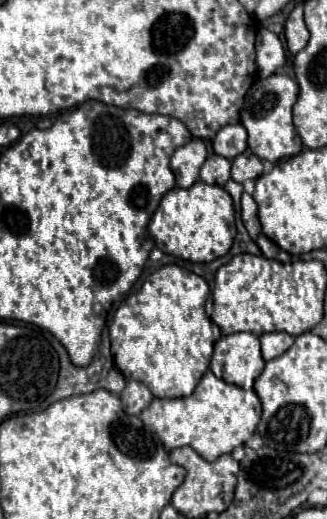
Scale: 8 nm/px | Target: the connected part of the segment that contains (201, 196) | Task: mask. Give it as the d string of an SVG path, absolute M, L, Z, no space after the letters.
M195 182L191 188L169 190L149 222L149 234L155 246L171 256L189 262L213 262L225 256L235 238L235 212L233 200L221 186Z

